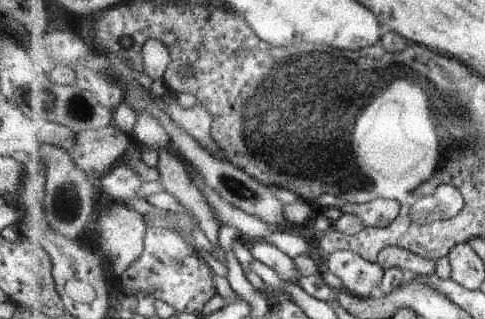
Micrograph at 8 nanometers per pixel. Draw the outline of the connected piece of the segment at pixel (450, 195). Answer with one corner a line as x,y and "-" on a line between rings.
455,185
440,186
432,195
415,202
410,208
412,219
419,223
455,218
466,205
464,194

